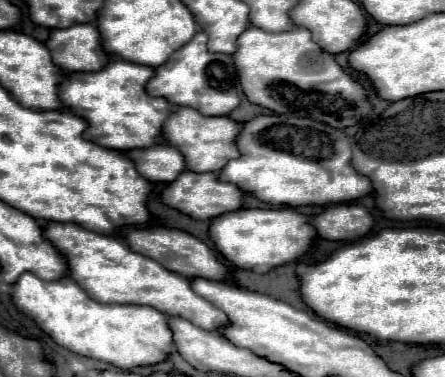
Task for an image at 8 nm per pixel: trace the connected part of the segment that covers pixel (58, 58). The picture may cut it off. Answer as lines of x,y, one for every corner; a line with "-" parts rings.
90,23
72,25
68,29
52,29
46,41
52,61
62,71
98,71
108,63
108,55
100,51
96,27

